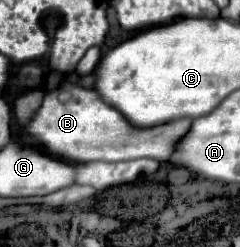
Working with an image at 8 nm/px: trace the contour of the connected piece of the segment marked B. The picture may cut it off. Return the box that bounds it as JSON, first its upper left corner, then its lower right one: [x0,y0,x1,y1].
[26,83,190,163]

